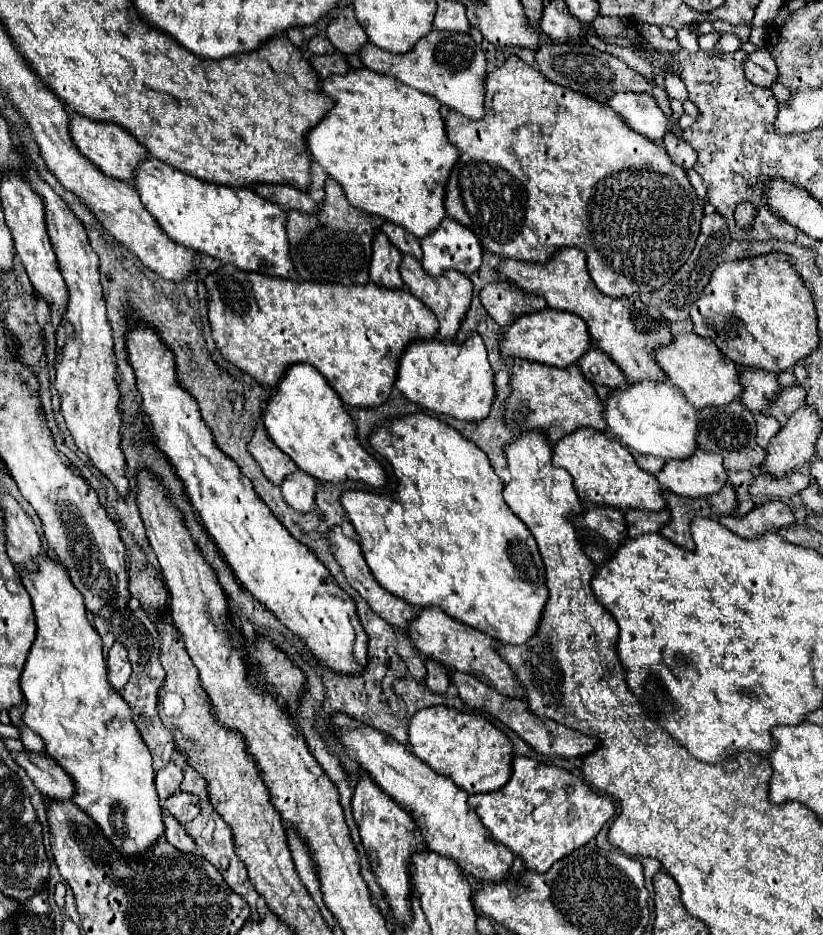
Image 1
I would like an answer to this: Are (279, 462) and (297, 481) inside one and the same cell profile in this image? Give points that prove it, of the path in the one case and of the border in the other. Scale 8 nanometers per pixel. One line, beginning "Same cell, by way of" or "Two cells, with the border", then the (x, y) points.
Two cells, with the border (281, 486), (282, 482), (286, 479), (286, 476), (289, 476), (290, 474), (292, 474), (292, 472), (295, 472), (297, 469)

